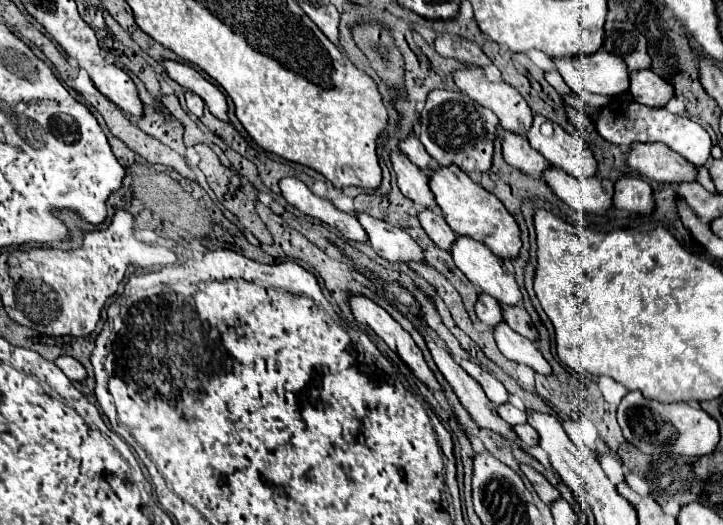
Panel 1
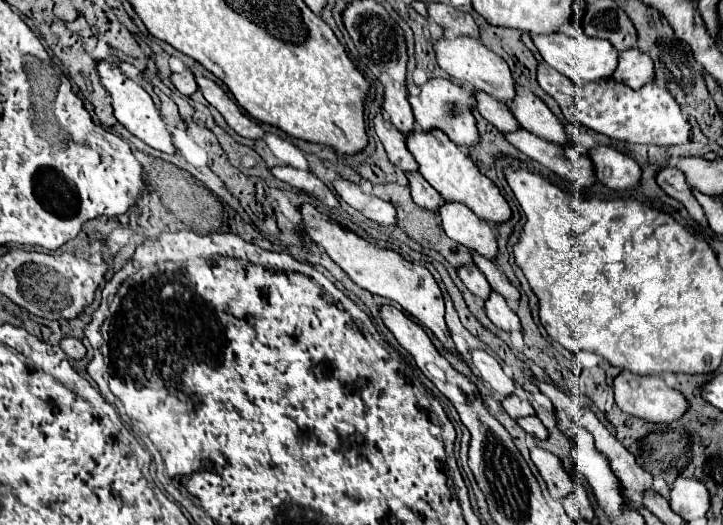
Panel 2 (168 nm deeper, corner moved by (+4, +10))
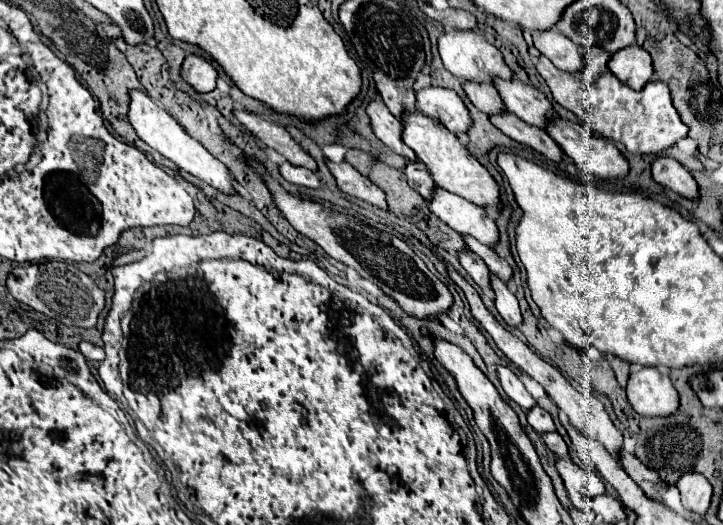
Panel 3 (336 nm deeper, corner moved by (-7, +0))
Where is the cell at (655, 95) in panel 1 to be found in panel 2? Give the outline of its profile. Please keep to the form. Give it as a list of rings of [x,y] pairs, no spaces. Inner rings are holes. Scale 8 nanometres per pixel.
[[[637,48],[625,50],[625,52],[619,54],[619,66],[613,74],[613,80],[627,84],[633,90],[639,90],[645,84],[655,82],[653,60]]]

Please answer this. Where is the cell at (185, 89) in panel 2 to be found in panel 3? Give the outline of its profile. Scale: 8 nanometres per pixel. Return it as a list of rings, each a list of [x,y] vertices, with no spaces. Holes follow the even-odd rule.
[[[190,54],[184,60],[182,76],[192,88],[196,88],[196,92],[206,94],[206,92],[212,92],[216,88],[218,70],[216,70],[216,66],[214,66],[214,62],[210,58]]]

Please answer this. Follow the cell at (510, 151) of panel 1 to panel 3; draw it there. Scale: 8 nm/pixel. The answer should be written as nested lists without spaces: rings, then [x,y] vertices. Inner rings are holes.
[[[462,80],[462,88],[466,92],[466,96],[470,98],[470,102],[486,112],[486,114],[492,114],[492,112],[500,112],[504,110],[504,104],[496,92],[496,88],[492,88],[492,84],[480,84],[480,82],[470,82],[470,80]]]

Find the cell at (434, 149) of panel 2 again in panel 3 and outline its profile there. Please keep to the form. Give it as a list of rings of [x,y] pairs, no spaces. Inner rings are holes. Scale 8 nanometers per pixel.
[[[404,112],[402,114],[402,140],[406,146],[410,146],[416,156],[426,164],[428,172],[432,174],[434,182],[440,184],[440,188],[458,194],[474,204],[480,206],[496,206],[500,208],[500,196],[498,196],[498,184],[492,178],[492,174],[466,150],[466,146],[462,146],[458,142],[458,138],[448,132],[448,128],[444,124],[440,124],[438,120],[430,120],[428,116],[424,116],[422,112]]]

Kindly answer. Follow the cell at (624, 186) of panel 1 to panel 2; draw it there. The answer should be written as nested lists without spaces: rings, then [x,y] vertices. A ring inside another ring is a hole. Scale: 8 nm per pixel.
[[[599,146],[591,152],[591,160],[597,166],[599,180],[611,190],[631,190],[641,182],[639,164],[623,152]]]

